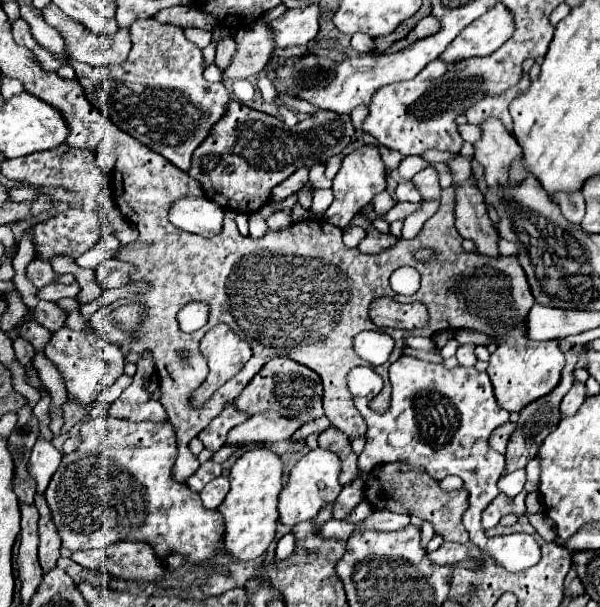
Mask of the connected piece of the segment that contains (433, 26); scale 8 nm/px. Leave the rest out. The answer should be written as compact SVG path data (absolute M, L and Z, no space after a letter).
M428 15L428 17L424 17L404 39L392 43L392 47L390 47L386 53L396 53L396 51L404 49L406 45L410 45L410 43L414 43L414 41L418 41L418 39L424 39L424 37L428 37L428 35L434 35L436 31L438 31L438 19L434 19L432 15Z

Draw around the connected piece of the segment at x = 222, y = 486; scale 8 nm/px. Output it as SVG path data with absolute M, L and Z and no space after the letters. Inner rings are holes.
M216 477L214 481L210 481L202 491L200 491L200 497L202 497L202 503L204 507L208 509L218 509L224 501L224 497L228 495L230 491L230 479L228 477Z

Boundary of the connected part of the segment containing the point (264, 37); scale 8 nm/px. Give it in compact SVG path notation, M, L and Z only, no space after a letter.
M256 21L252 27L240 29L234 37L238 43L234 63L222 73L222 79L246 79L256 75L266 65L270 51L274 49L274 33L276 31L264 21Z

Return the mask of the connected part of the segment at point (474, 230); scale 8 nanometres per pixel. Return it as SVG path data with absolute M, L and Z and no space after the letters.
M456 155L448 161L448 167L454 171L456 191L456 227L464 239L472 239L478 245L478 253L482 255L498 255L496 247L496 227L488 217L488 209L484 205L484 197L470 181L472 169L470 159Z

